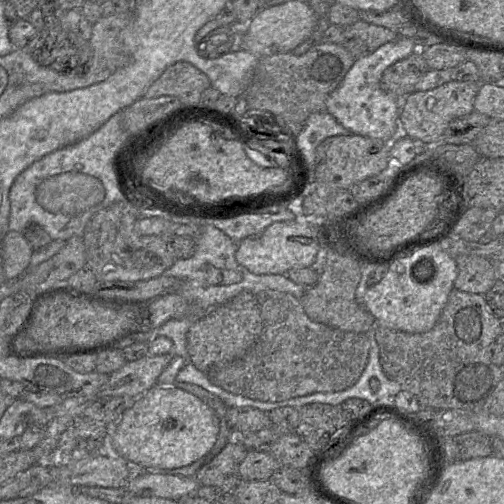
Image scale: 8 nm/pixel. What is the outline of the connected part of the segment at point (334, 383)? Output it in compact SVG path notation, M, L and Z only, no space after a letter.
M263 290L256 294L263 323L261 335L241 357L218 363L207 371L212 383L232 394L262 402L280 402L318 392L339 392L352 387L365 370L370 351L366 333L342 331L314 322L306 314L300 299L278 290Z

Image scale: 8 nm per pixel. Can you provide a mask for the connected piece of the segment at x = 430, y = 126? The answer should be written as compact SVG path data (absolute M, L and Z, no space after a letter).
M452 80L436 88L426 91L413 91L403 98L399 112L399 125L406 136L420 140L427 145L435 145L442 141L444 130L454 118L474 111L474 98L483 82Z

